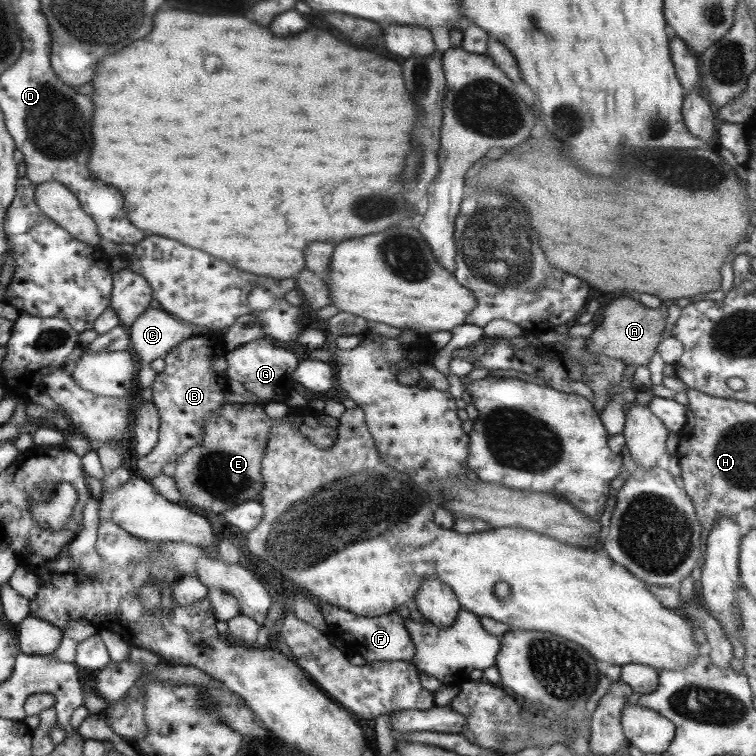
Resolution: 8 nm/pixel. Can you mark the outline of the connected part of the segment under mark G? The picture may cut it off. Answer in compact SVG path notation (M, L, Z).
M255 339L228 351L226 378L227 380L237 380L245 390L260 398L264 404L268 402L285 403L291 389L294 388L295 382L292 374L299 360L300 358L297 358L293 352L273 346L273 341L270 339Z

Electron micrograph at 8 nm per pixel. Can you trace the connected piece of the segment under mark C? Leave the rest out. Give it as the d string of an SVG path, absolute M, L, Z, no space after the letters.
M155 305L149 306L149 308L143 311L143 314L139 315L128 329L129 345L130 349L137 358L138 370L136 372L136 378L134 381L135 391L146 388L151 385L155 374L151 374L148 369L152 360L165 356L165 353L170 349L183 342L187 337L191 336L191 328L188 324L185 324L178 320L176 317L172 317L165 311L157 308Z

